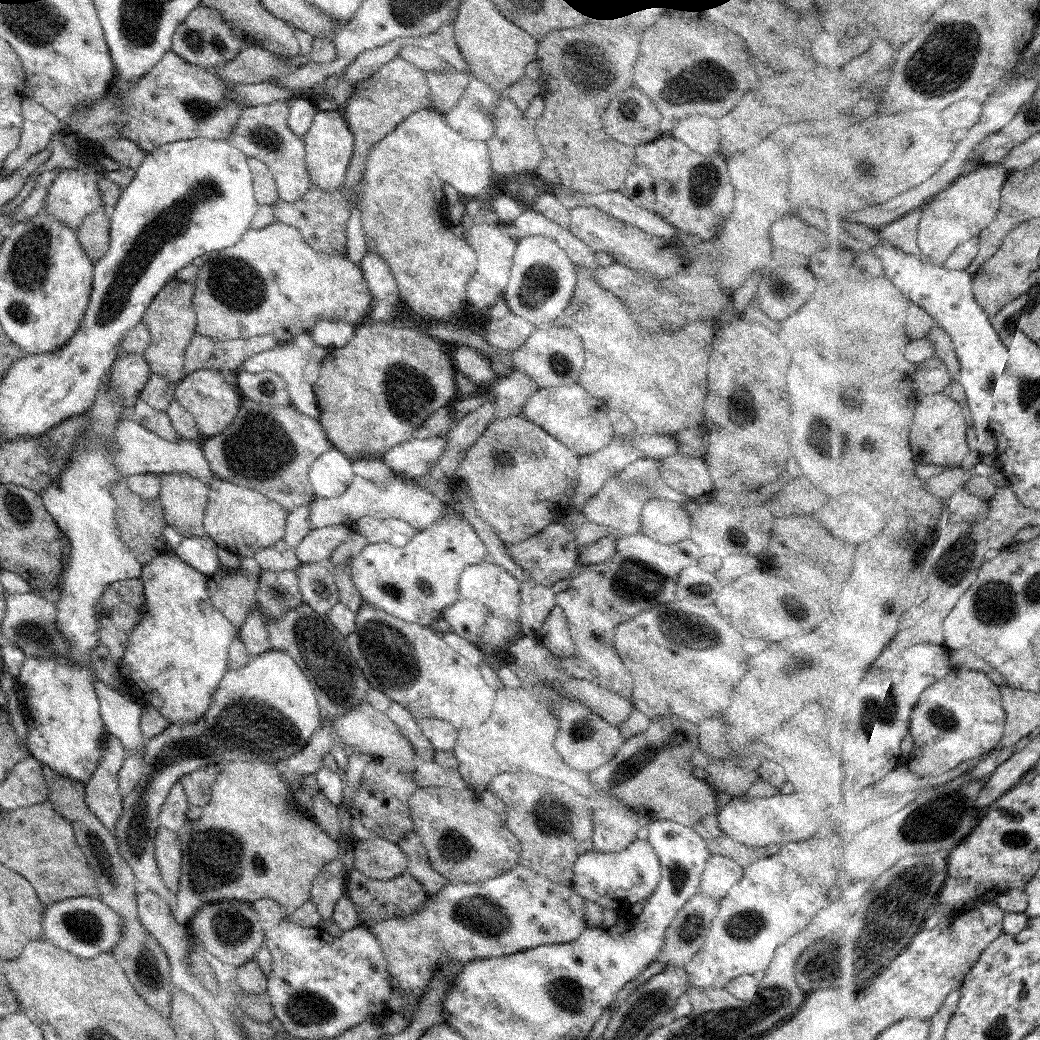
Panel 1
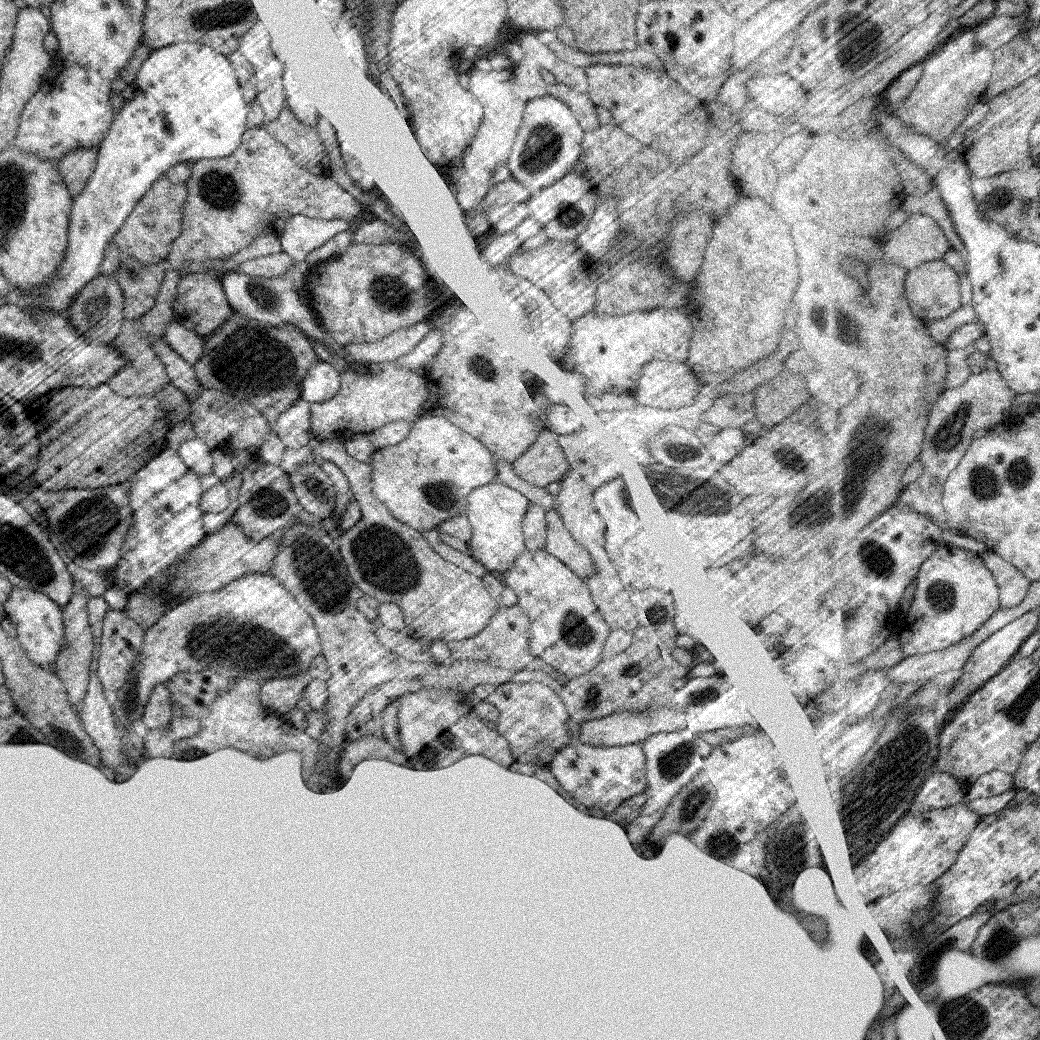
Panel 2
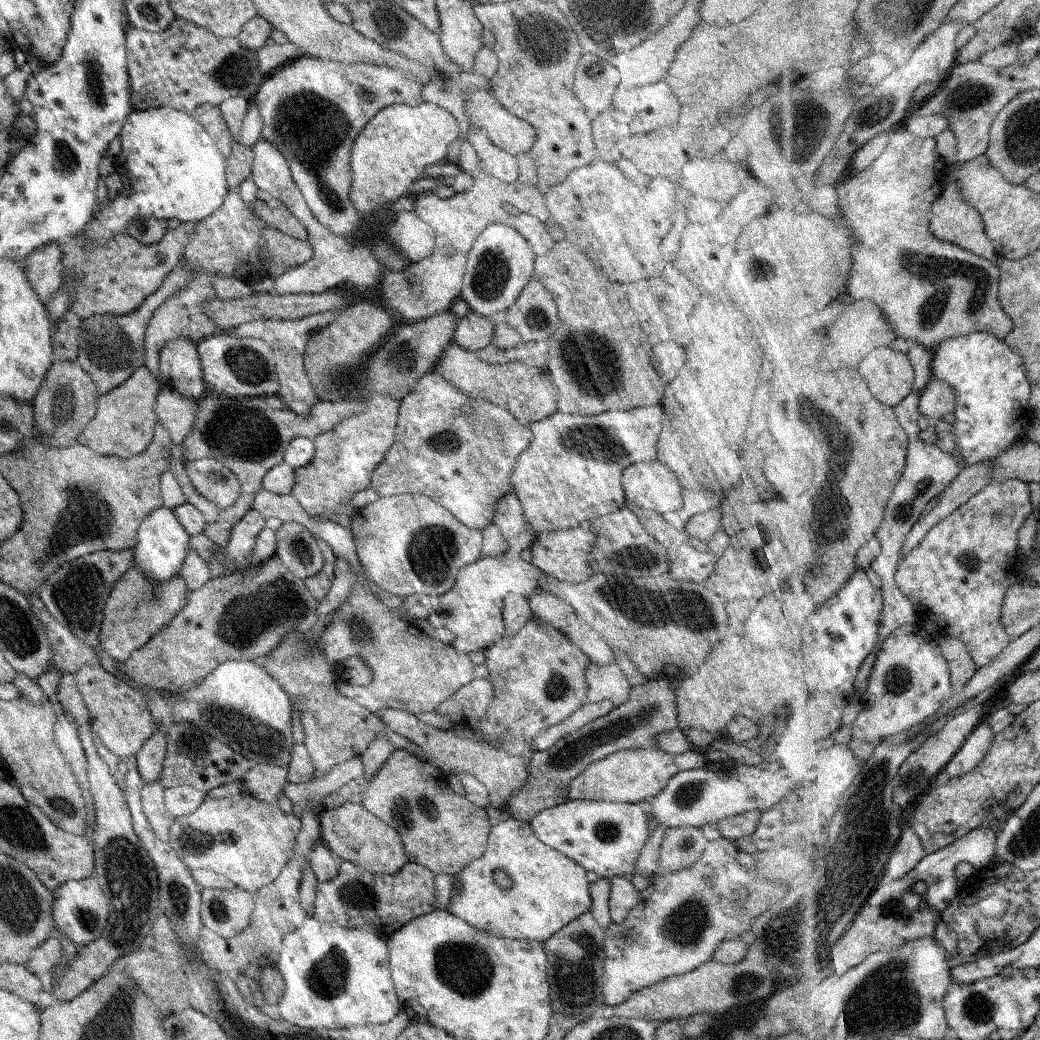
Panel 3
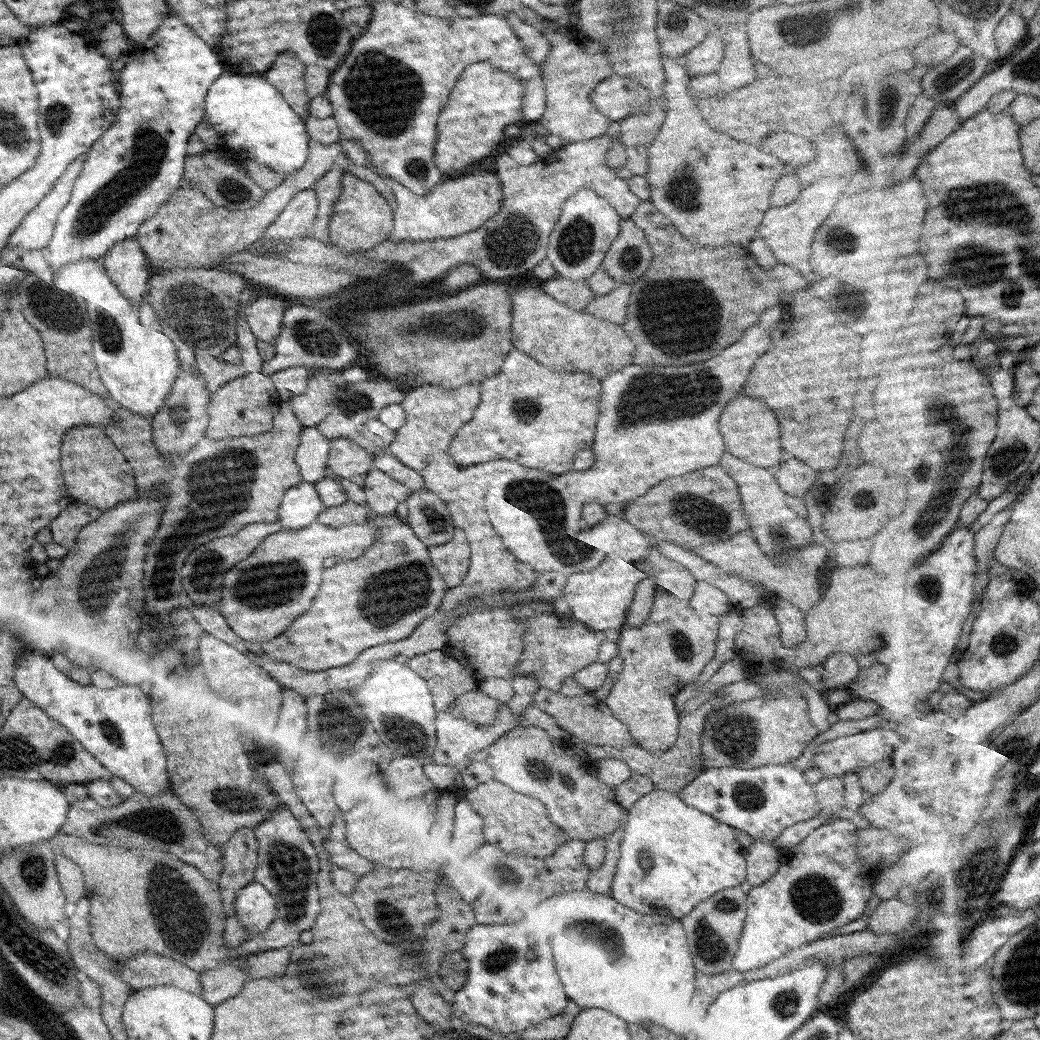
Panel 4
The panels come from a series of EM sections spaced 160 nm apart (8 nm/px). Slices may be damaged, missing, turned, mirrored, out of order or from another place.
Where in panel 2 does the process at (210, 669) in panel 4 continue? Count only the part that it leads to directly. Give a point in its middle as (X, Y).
(121, 640)

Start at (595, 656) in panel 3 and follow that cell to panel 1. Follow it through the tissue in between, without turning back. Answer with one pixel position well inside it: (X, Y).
(554, 635)

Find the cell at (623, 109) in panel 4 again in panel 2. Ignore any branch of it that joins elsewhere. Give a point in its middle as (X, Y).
(530, 7)

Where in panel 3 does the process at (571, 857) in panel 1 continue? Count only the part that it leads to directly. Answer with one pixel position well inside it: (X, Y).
(501, 773)

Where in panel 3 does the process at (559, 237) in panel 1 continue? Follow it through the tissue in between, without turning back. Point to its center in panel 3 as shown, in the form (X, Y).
(428, 288)

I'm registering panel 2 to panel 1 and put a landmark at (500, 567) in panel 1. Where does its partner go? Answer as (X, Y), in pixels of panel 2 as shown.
(494, 470)

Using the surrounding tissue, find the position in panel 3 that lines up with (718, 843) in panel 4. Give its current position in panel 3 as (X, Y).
(579, 875)

